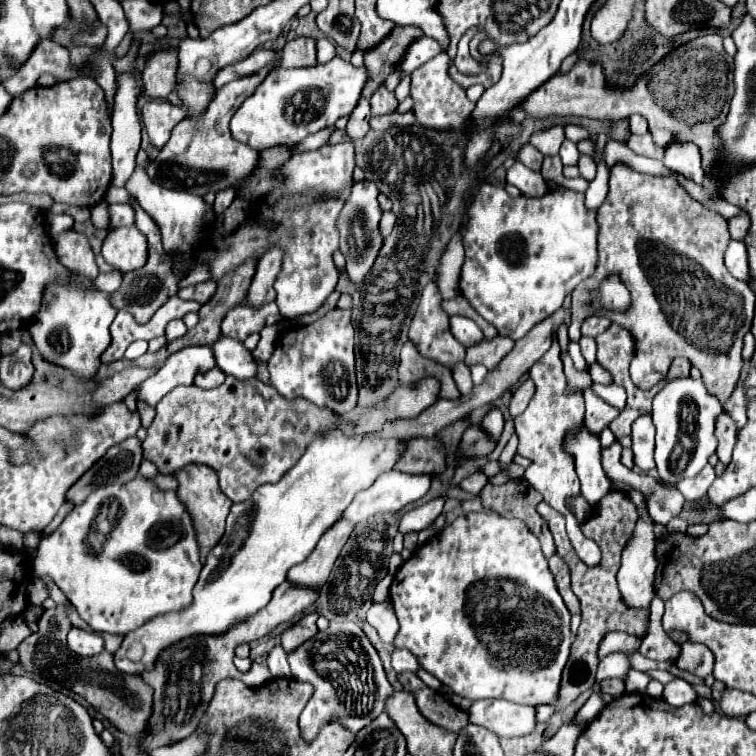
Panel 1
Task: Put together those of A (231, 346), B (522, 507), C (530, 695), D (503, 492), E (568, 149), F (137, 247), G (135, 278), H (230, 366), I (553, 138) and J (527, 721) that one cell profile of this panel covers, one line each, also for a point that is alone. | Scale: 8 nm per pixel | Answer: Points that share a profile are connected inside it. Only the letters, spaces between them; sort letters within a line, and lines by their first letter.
A H
B D
C
E
F
G
I
J

